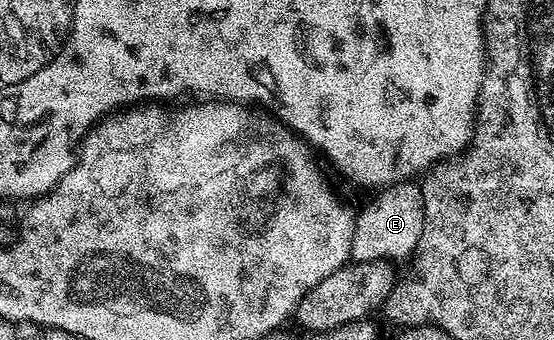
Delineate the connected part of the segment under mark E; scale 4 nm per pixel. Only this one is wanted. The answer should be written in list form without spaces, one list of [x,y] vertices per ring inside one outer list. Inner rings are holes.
[[[414,181],[398,182],[383,188],[372,203],[355,218],[354,243],[351,258],[357,261],[396,261],[398,257],[411,256],[418,247],[423,234],[426,212],[424,211],[425,190]]]

